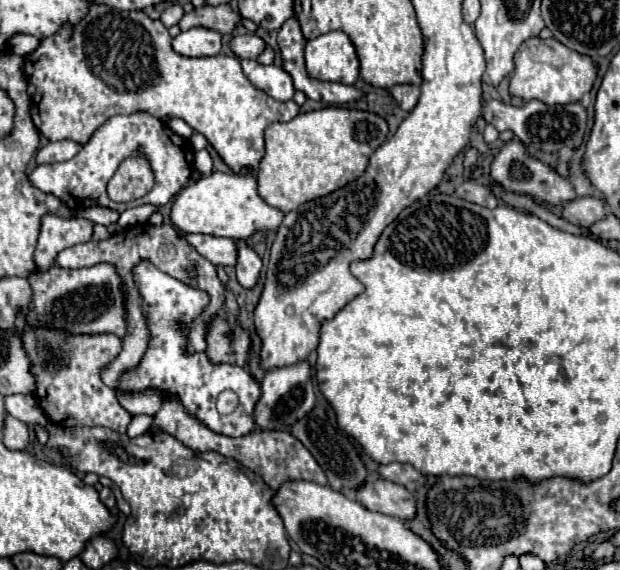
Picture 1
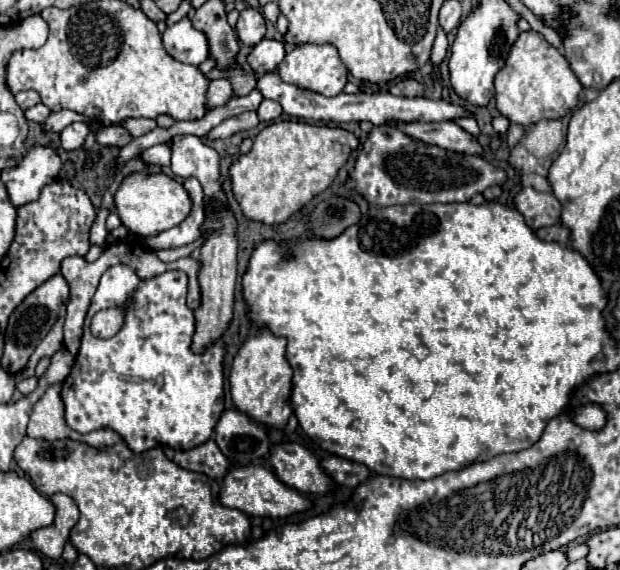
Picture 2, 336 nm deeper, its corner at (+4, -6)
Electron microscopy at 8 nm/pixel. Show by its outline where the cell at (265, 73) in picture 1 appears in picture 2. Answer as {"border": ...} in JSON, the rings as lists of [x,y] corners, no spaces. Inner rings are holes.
{"border":[[[268,72],[262,78],[258,78],[258,86],[260,94],[268,100],[276,100],[282,104],[282,110],[290,116],[296,118],[304,118],[304,120],[314,120],[314,122],[362,122],[368,120],[376,126],[384,124],[386,120],[398,120],[398,122],[444,122],[444,120],[456,120],[456,118],[468,118],[472,116],[468,108],[464,108],[462,104],[454,104],[448,100],[432,100],[432,98],[400,98],[400,96],[392,96],[390,92],[376,92],[376,94],[368,94],[368,92],[360,92],[360,94],[338,94],[338,96],[322,96],[318,92],[312,90],[304,90],[296,84],[288,84],[284,82],[276,72]]]}

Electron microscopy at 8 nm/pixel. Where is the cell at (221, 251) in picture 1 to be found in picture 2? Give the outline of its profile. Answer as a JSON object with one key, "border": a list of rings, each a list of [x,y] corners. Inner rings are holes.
{"border":[[[190,176],[184,182],[184,188],[188,190],[188,194],[192,196],[192,212],[188,216],[188,220],[184,220],[182,224],[164,230],[156,236],[148,236],[142,238],[142,242],[152,248],[152,250],[164,250],[164,248],[180,248],[186,244],[196,242],[202,236],[202,226],[204,226],[204,194],[202,194],[202,186],[200,182]]]}

